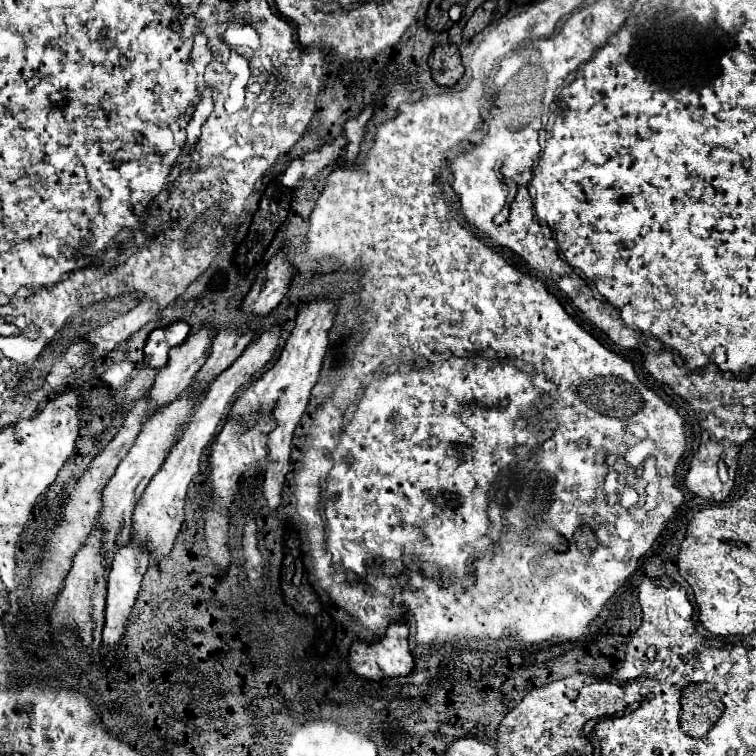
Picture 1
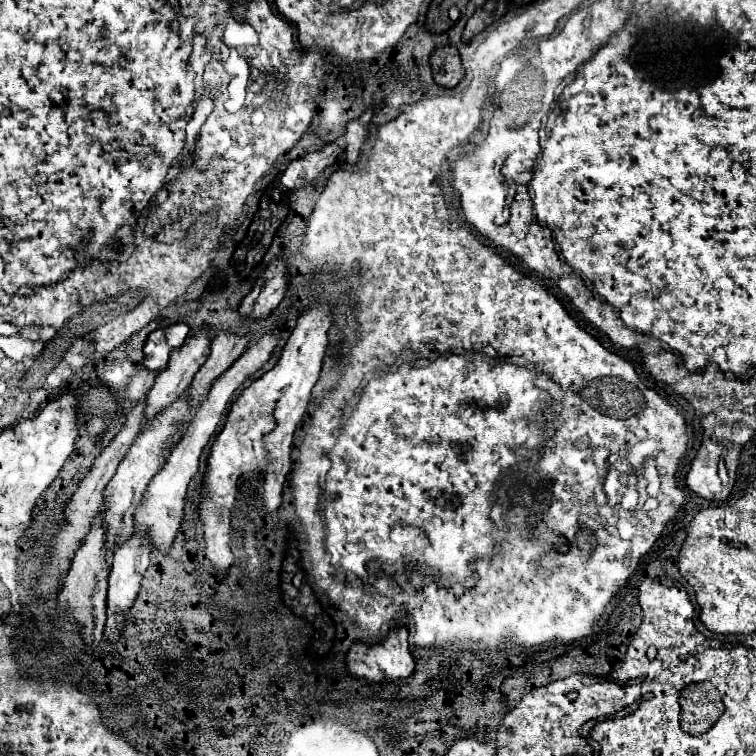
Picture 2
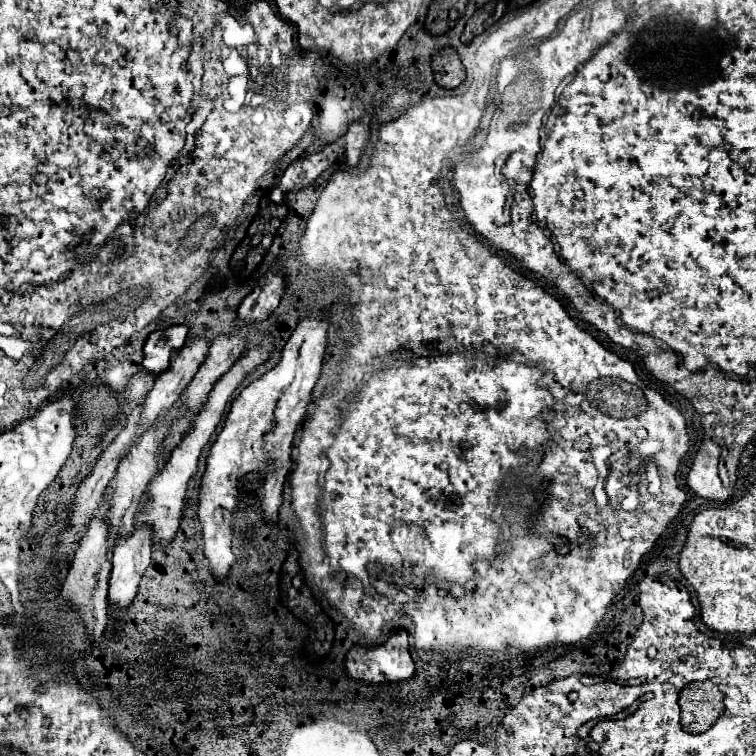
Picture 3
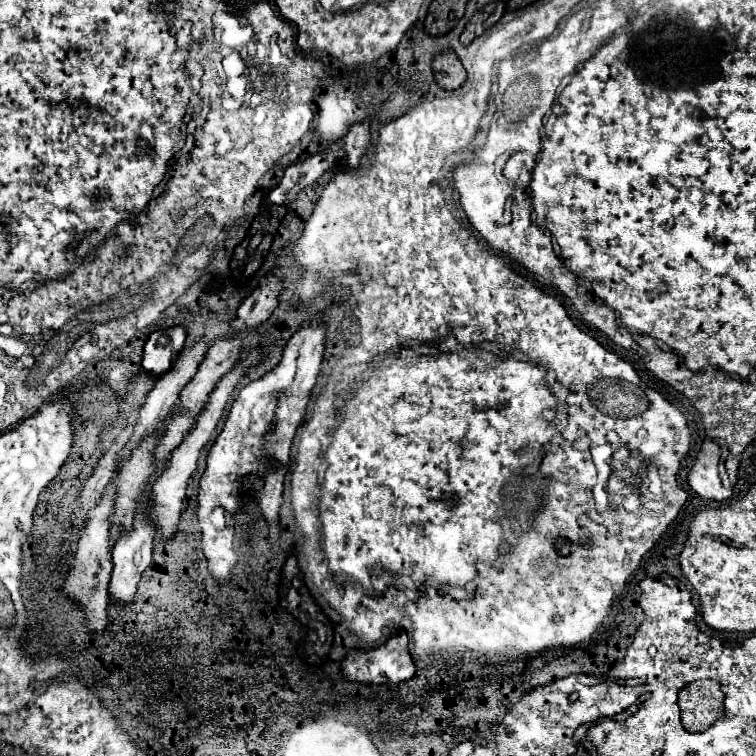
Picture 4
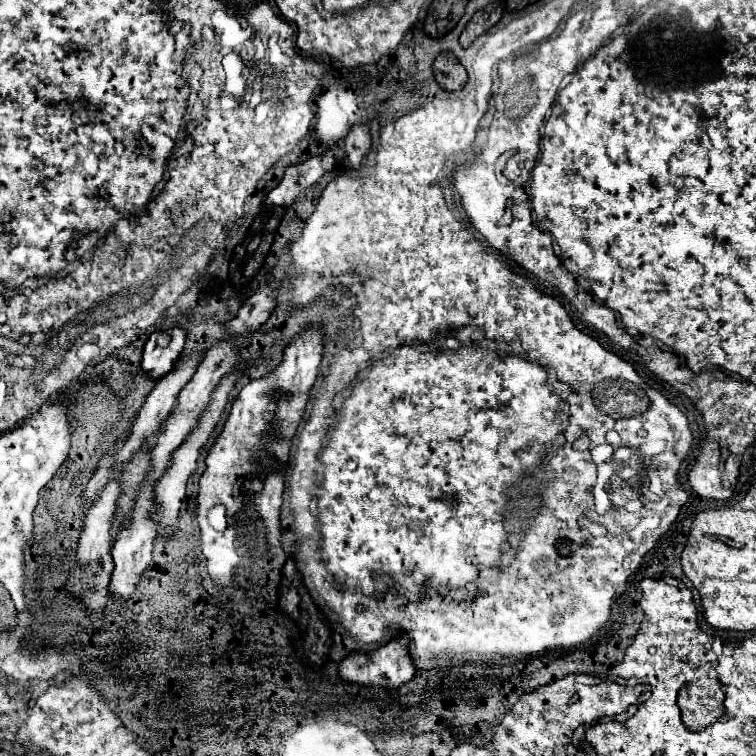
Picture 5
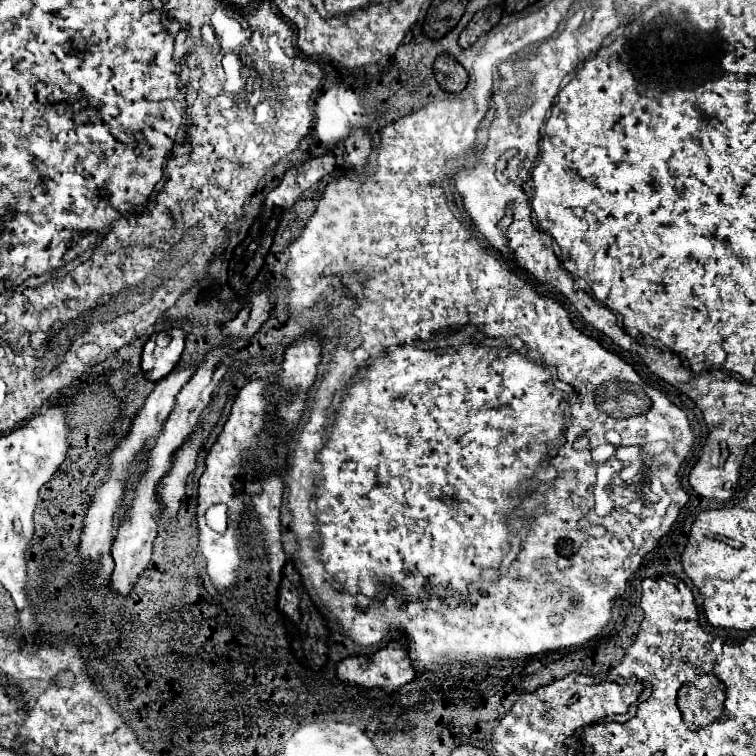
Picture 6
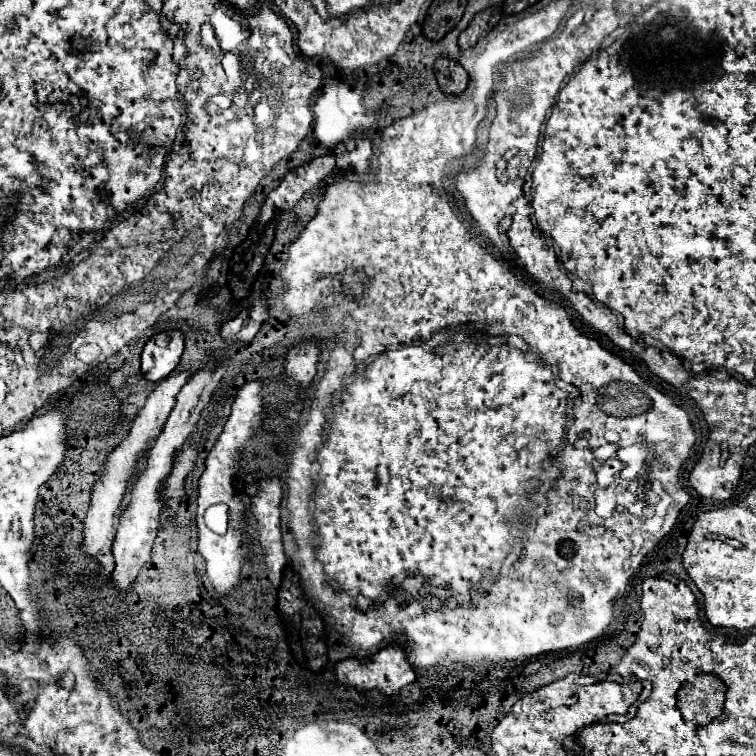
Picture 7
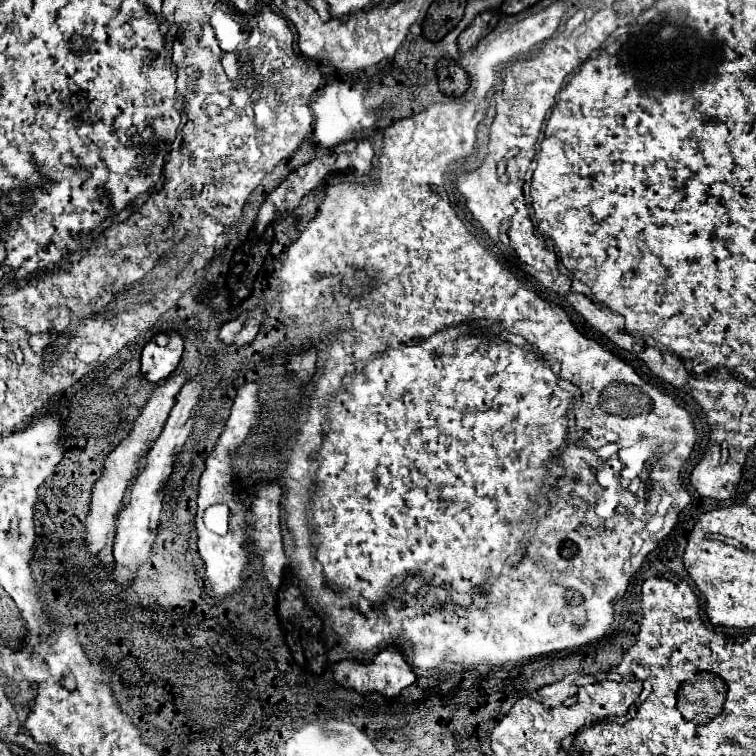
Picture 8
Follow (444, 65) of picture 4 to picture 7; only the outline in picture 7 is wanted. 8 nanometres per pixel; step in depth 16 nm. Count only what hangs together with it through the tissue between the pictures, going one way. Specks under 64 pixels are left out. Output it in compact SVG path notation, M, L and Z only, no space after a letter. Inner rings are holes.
M440 56L434 64L434 74L440 86L440 92L444 92L446 96L460 96L470 82L468 70L456 62L454 58L448 56Z

